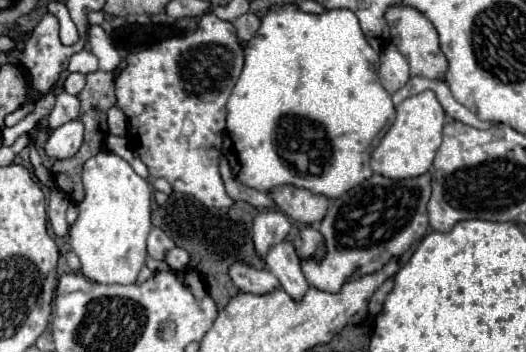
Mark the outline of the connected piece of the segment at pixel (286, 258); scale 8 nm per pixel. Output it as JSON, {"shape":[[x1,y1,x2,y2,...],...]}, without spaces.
{"shape":[[281,242,275,248,271,248,265,262,267,262,267,270,279,278,283,290,293,300,299,302,309,290,309,284,301,272,301,264,295,248,289,242]]}

